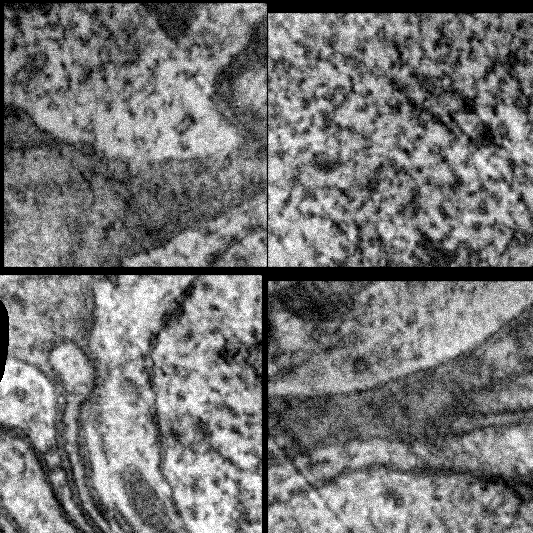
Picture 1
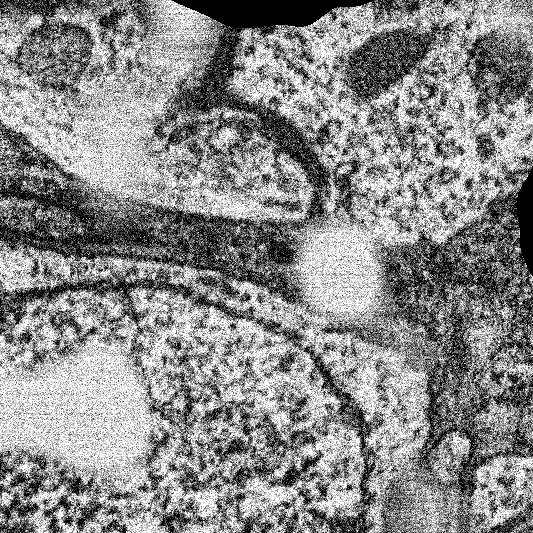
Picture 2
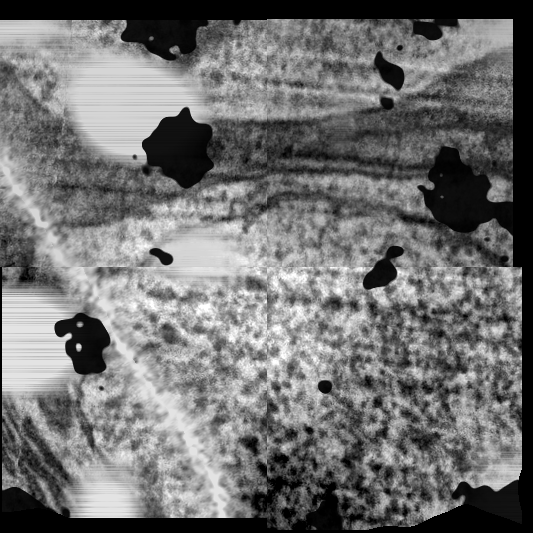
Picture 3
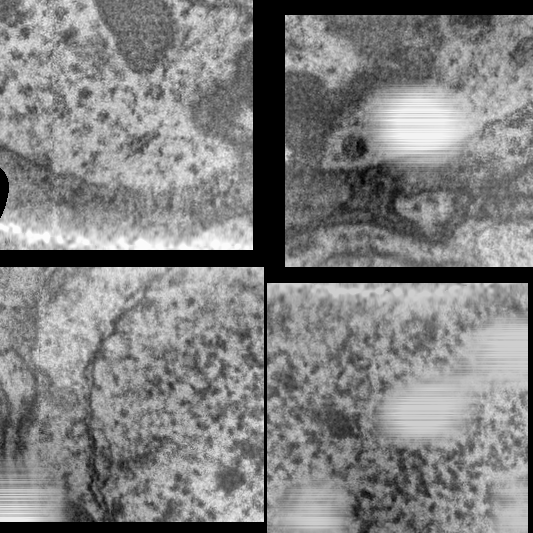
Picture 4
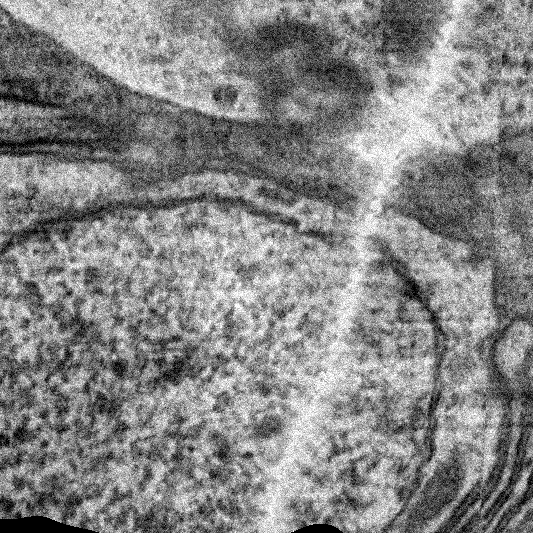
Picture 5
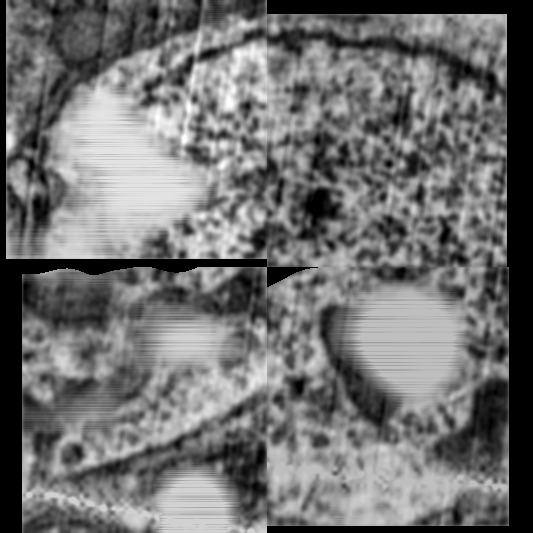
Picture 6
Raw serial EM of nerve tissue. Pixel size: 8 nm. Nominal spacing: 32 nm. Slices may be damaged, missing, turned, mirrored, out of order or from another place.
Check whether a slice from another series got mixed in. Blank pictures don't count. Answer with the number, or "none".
none

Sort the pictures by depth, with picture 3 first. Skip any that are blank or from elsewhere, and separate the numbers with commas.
3, 2, 1, 5, 4, 6

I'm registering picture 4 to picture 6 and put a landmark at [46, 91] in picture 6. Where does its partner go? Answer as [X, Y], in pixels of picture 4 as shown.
[42, 285]

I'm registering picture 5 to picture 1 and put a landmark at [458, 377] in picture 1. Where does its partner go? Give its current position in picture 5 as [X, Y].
[127, 109]

